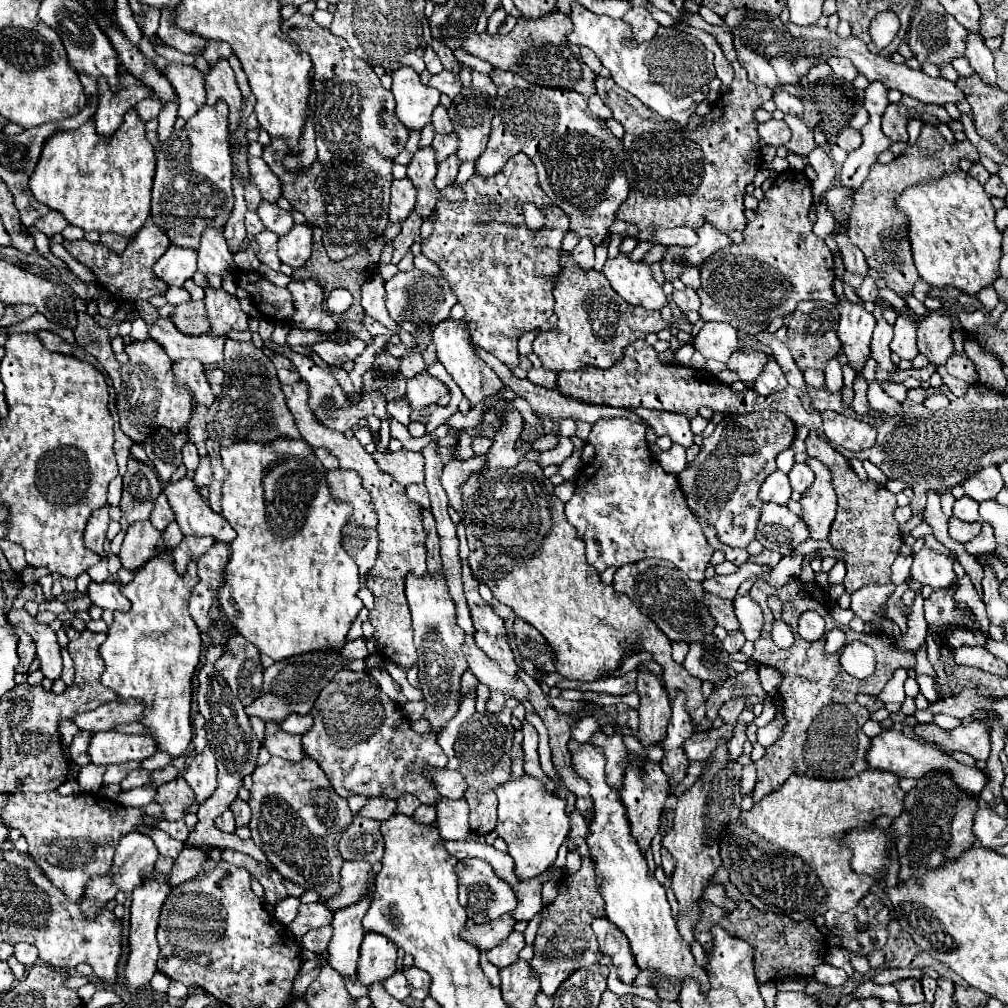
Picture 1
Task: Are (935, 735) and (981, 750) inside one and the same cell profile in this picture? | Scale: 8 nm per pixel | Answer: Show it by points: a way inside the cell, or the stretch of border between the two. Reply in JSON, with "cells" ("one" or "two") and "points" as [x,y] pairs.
{"cells":"one","points":[[958,746]]}

